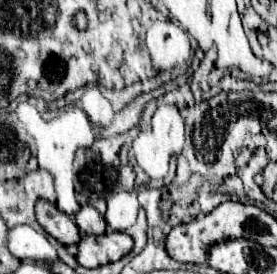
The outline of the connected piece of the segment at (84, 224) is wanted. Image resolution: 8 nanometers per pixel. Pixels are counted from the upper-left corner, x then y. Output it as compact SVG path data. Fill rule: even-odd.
M84 205L76 213L76 225L78 225L80 233L86 233L86 235L104 235L104 231L106 231L104 217L92 205Z

